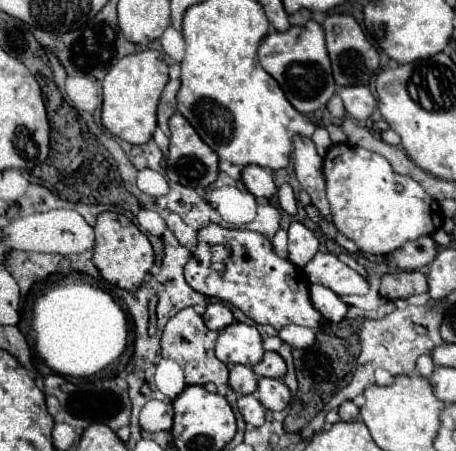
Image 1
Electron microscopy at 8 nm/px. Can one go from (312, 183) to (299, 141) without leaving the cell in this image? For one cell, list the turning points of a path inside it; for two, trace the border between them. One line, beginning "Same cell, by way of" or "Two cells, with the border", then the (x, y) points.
Same cell, by way of (314, 179)

